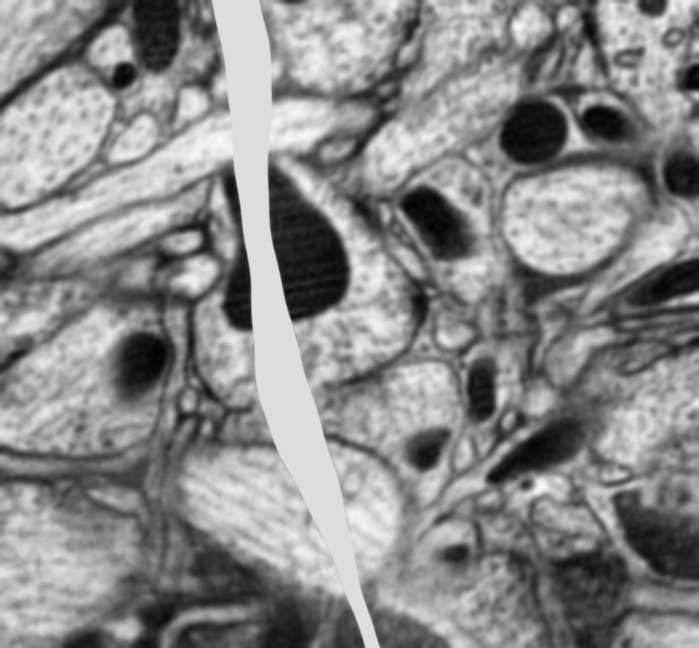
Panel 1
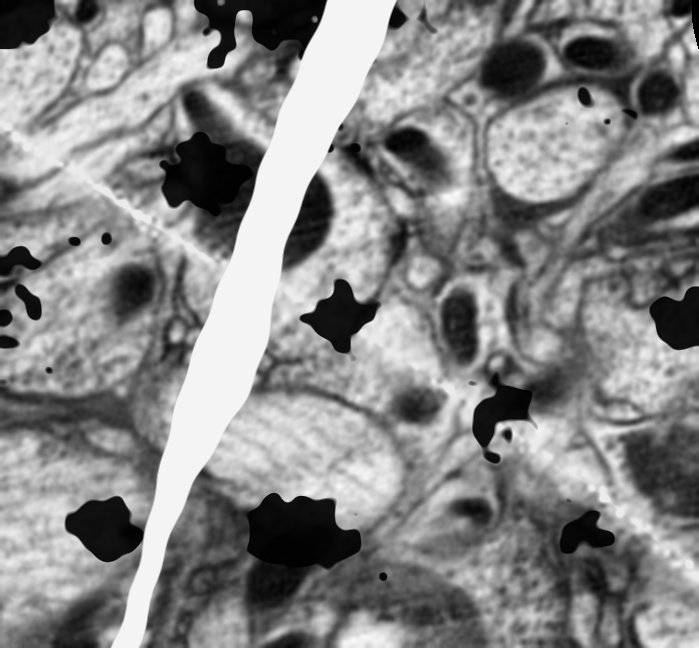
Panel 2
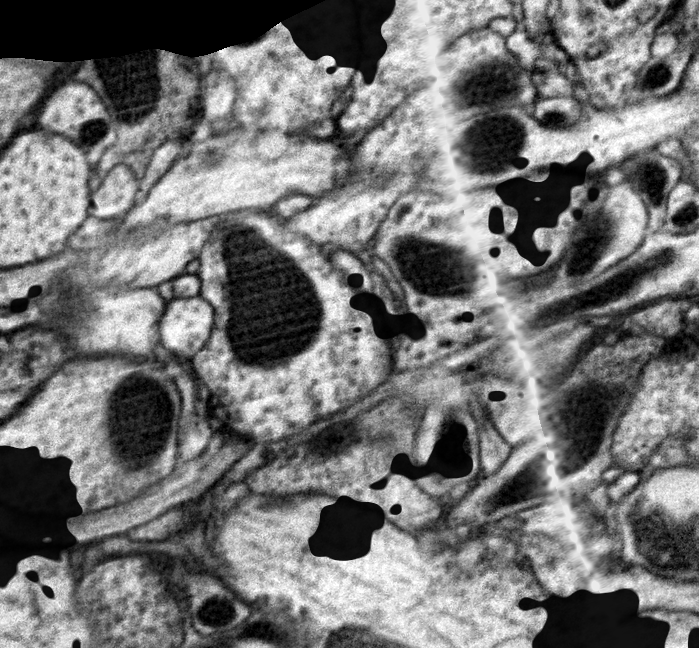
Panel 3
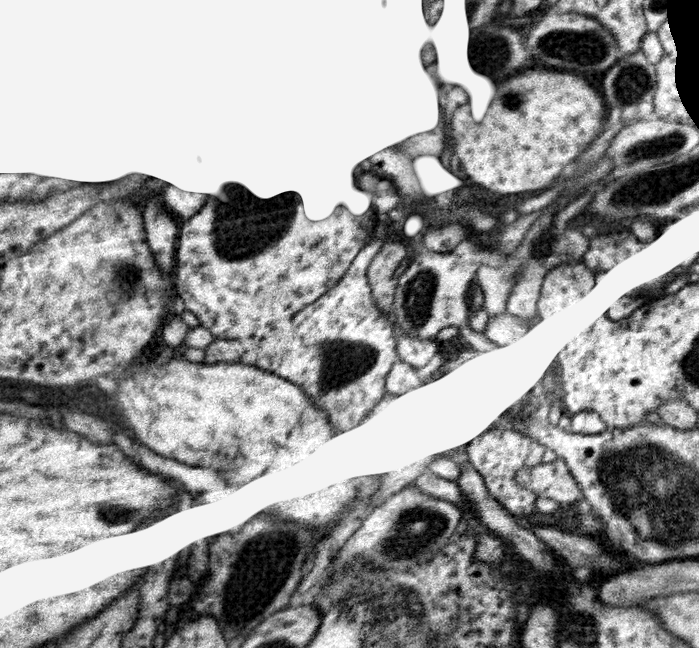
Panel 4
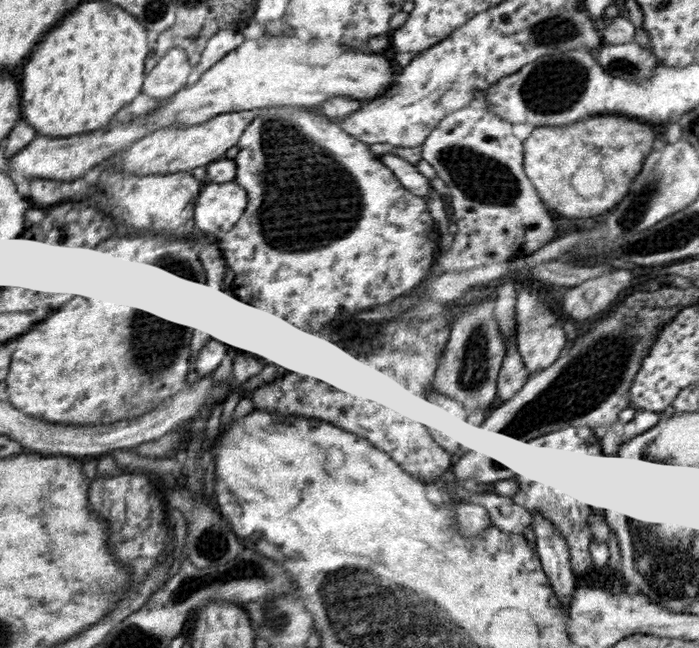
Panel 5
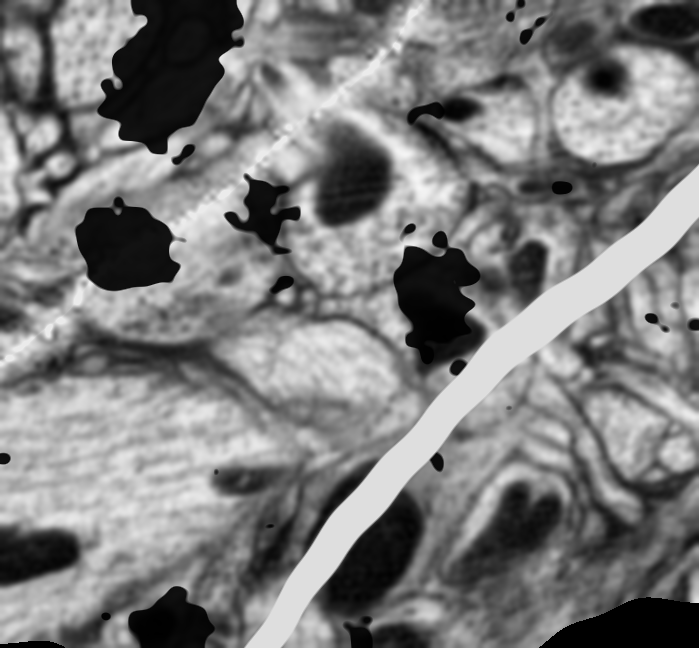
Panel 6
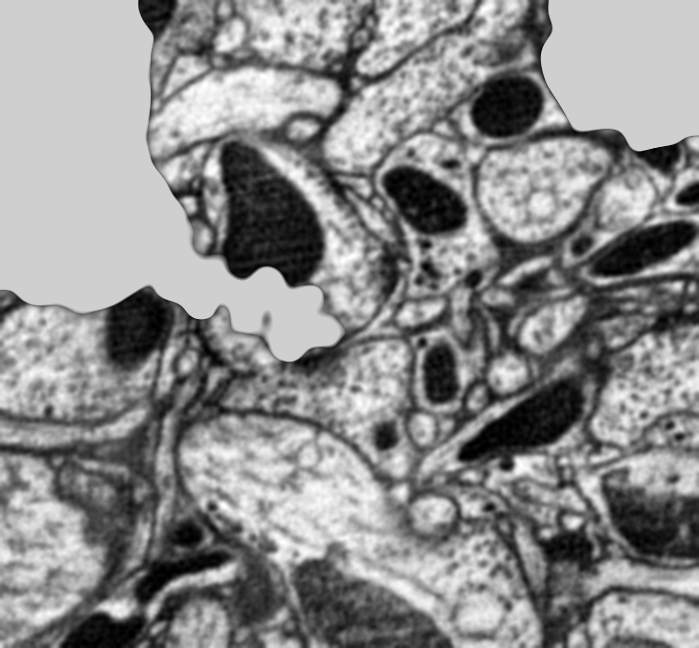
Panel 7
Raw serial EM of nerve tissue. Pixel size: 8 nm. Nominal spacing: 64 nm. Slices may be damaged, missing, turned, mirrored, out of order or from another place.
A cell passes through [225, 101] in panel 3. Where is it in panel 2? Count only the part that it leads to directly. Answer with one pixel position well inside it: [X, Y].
[187, 13]

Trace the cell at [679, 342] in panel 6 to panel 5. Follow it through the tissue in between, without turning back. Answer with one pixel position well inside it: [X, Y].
[540, 340]

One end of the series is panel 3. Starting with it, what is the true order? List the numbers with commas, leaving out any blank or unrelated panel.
3, 5, 7, 1, 2, 4, 6

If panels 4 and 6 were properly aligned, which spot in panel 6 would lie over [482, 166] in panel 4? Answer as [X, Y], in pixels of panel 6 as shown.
[580, 142]

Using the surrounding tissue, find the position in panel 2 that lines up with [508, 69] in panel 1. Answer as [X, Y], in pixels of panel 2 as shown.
[481, 14]

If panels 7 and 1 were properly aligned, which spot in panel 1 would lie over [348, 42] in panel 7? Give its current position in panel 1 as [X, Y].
[393, 60]

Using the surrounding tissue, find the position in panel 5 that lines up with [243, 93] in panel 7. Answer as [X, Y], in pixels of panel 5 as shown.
[281, 69]

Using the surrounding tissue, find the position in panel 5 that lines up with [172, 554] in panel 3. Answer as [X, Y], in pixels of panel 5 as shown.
[177, 474]

